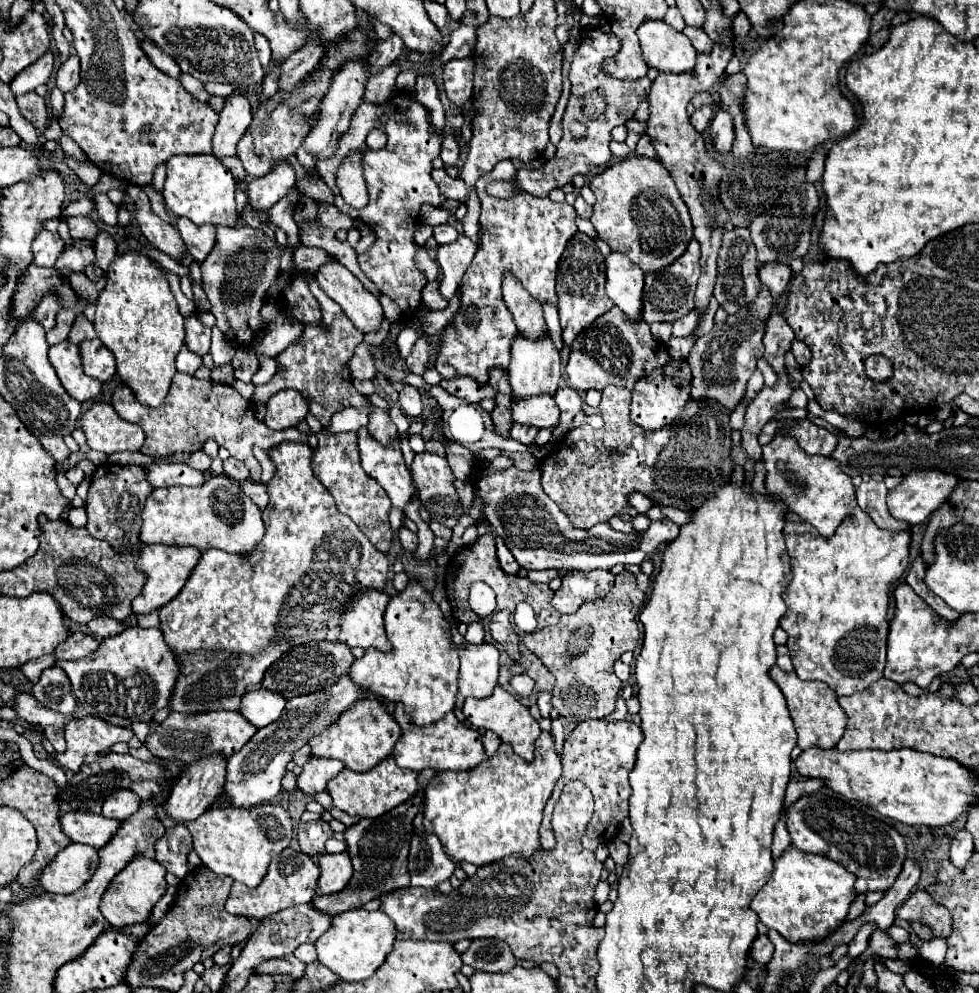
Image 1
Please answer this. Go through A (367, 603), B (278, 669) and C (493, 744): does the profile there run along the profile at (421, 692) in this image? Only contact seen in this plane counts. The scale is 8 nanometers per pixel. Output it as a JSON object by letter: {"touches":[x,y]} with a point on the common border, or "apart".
{"A":{"touches":[385,633]},"B":{"touches":[350,666]},"C":"apart"}

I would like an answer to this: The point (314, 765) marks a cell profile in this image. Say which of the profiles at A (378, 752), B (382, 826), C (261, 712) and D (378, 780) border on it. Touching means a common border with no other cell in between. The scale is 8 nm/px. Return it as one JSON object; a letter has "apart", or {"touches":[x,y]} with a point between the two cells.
{"A":{"touches":[329,758]},"B":"apart","C":"apart","D":{"touches":[333,778]}}

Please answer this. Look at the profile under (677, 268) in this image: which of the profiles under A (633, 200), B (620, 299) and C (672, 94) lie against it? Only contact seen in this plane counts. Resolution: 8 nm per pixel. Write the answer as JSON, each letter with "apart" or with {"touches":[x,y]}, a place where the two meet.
{"A":{"touches":[674,261]},"B":{"touches":[642,298]},"C":{"touches":[700,271]}}

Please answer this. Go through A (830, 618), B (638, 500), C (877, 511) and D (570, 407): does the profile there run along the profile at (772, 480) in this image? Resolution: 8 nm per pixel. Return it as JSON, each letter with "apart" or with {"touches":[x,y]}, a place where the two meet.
{"A":{"touches":[834,531]},"B":"apart","C":{"touches":[855,498]},"D":"apart"}

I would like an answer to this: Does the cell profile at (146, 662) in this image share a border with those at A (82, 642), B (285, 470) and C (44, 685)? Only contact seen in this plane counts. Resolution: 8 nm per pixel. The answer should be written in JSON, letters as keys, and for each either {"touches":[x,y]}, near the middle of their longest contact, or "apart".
{"A":{"touches":[83,656]},"B":{"touches":[166,643]},"C":{"touches":[69,681]}}

